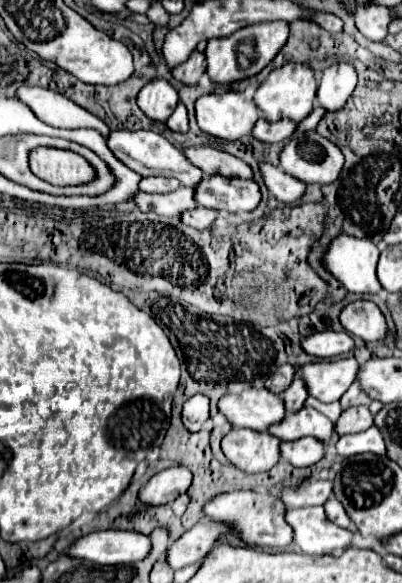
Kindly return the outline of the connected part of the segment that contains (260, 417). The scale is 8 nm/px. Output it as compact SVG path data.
M246 389L238 395L224 395L218 401L218 411L236 427L266 431L268 425L282 421L286 415L282 397L268 389Z

